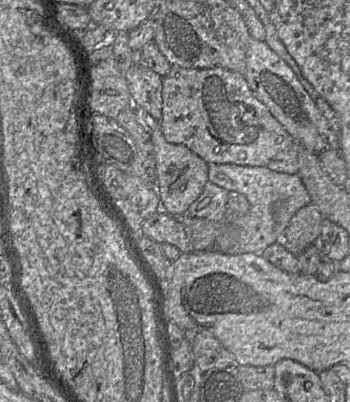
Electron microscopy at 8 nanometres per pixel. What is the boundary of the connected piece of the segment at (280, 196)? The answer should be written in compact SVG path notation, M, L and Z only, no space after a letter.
M208 163L208 180L227 189L228 191L243 194L249 202L249 210L242 216L232 216L231 225L235 228L235 245L226 254L261 253L268 246L280 242L286 230L280 230L280 226L274 220L272 205L282 202L290 216L294 216L301 208L311 204L310 195L298 174L287 174L270 170L267 166L241 166L236 164Z

